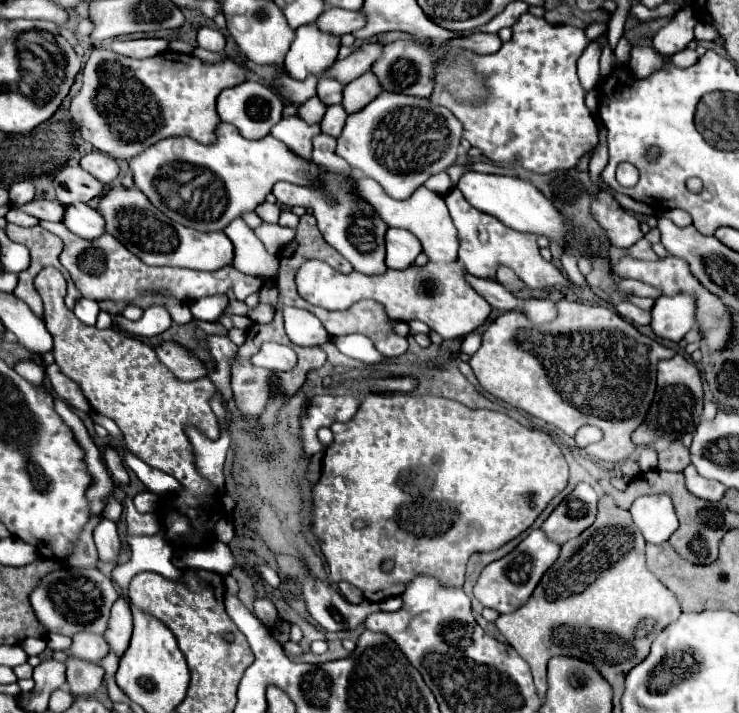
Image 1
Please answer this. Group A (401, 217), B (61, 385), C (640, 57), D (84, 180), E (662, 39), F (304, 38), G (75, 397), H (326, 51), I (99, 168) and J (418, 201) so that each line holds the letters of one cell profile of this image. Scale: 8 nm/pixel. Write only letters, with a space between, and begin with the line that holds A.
A J
B G
C
D
E
F H
I

